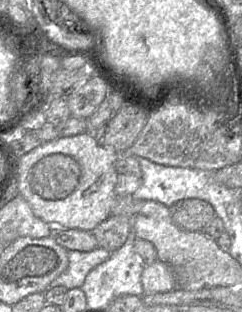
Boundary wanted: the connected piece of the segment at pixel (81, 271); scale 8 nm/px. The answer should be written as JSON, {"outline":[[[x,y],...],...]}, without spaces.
{"outline":[[[100,247],[89,252],[68,251],[69,264],[67,269],[50,283],[47,290],[57,286],[64,286],[68,290],[81,288],[88,273],[108,260],[111,253]]]}

